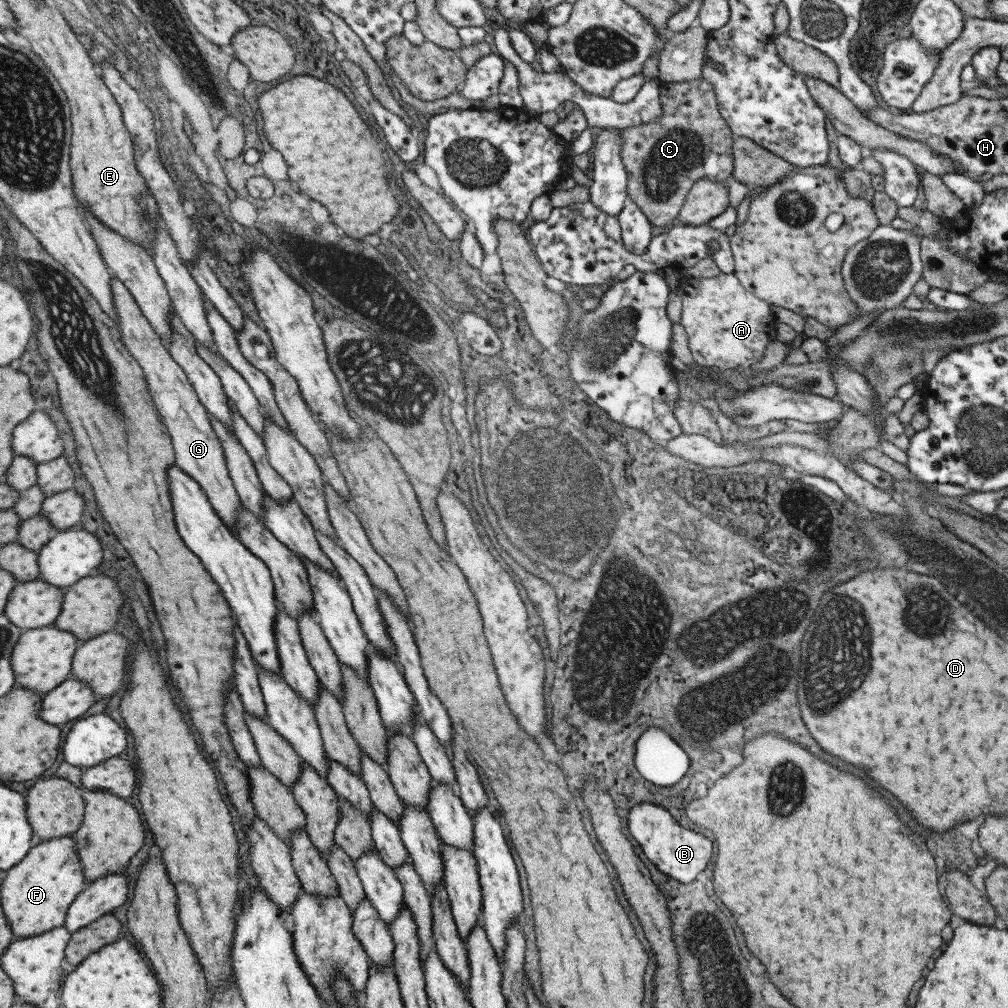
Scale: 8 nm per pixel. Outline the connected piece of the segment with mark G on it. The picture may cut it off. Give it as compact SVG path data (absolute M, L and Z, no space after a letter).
M112 276L111 291L121 332L121 341L143 370L153 403L156 405L162 422L166 425L171 436L171 443L175 452L175 464L198 482L222 522L237 535L237 514L242 506L241 499L228 474L229 470L226 466L223 444L212 428L207 410L199 401L187 374L171 357L166 344L160 340L154 327L143 315L127 286L124 286L121 280Z

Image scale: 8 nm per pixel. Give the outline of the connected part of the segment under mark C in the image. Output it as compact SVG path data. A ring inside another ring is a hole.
M704 78L672 84L672 90L682 96L682 102L674 100L674 94L661 94L662 116L644 126L632 126L619 129L621 136L620 156L626 167L627 196L632 199L648 217L652 226L671 226L675 223L682 210L686 194L694 187L696 181L710 180L710 182L727 182L732 178L733 172L733 144L735 135L726 125L719 112L715 92L712 85ZM663 96L668 96L670 102L664 104Z

